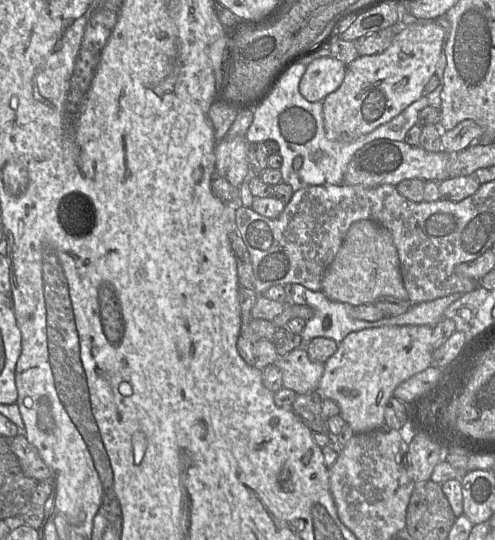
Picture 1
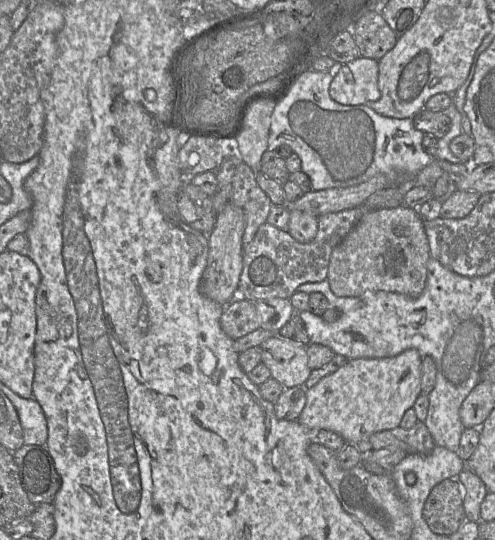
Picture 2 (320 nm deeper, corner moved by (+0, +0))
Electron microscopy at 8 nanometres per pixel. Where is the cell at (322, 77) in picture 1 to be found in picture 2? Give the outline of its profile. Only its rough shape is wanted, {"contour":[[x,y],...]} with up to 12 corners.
{"contour":[[379,63],[340,65],[329,87],[342,105],[380,99]]}

